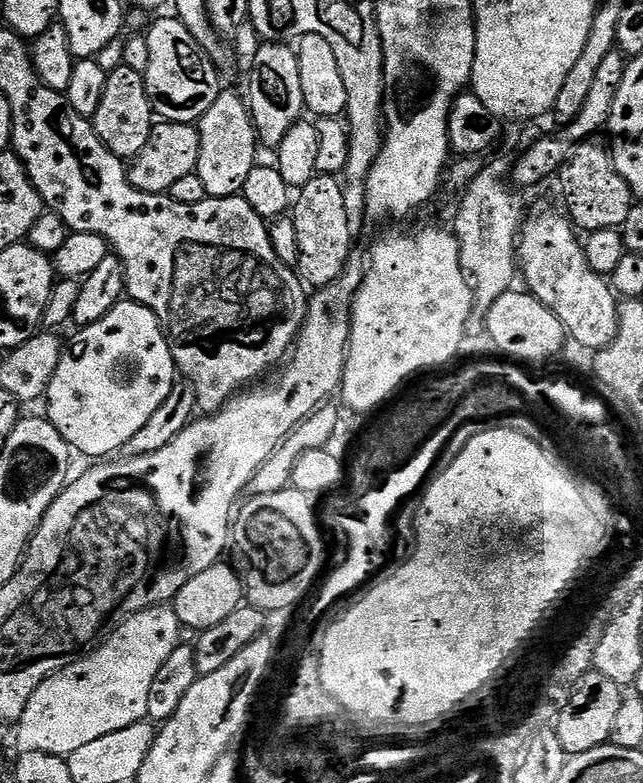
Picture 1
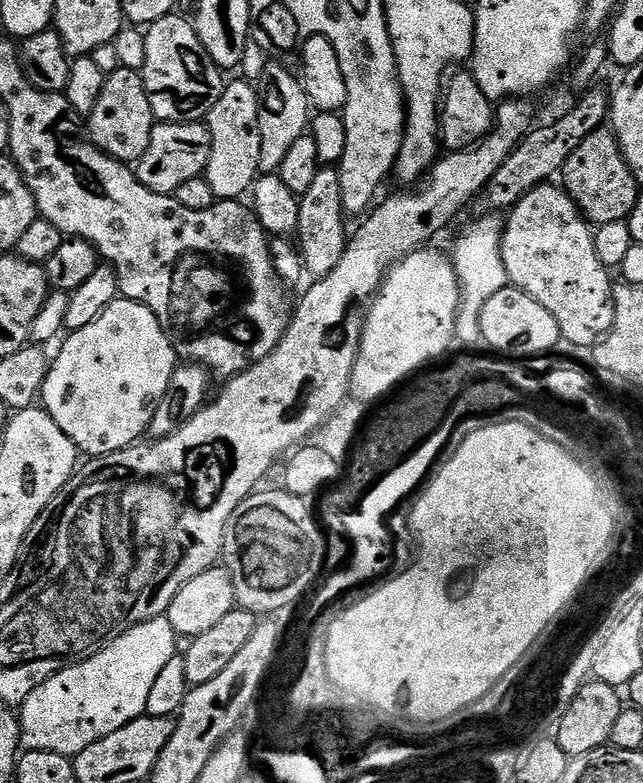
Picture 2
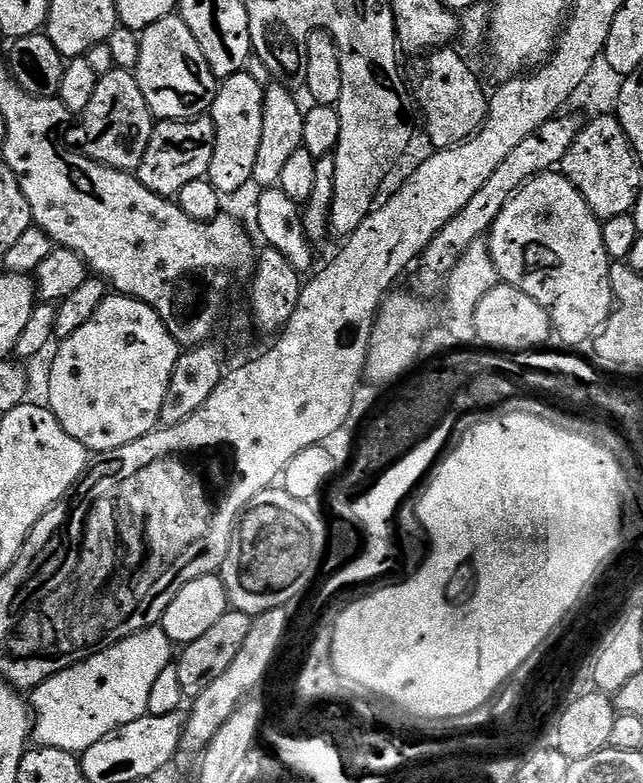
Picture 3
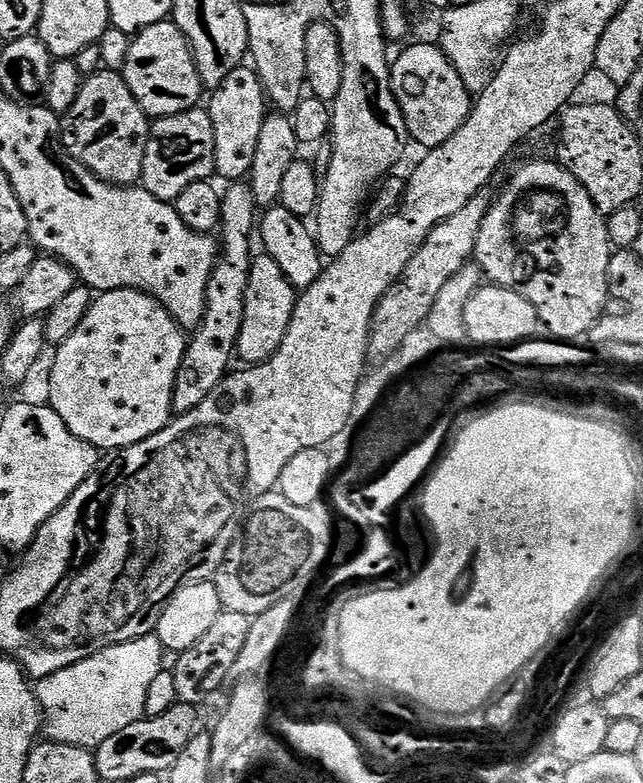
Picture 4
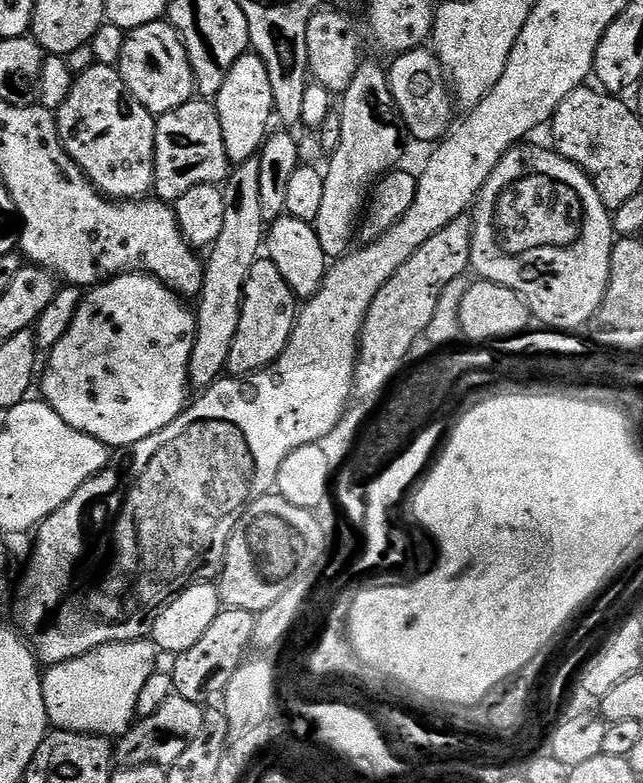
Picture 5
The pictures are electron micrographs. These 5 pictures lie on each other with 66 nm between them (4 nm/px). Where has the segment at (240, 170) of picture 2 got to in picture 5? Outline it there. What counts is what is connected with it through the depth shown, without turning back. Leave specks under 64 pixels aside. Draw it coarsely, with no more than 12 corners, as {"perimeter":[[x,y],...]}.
{"perimeter":[[262,58],[234,62],[214,98],[233,165],[259,157],[274,120]]}

